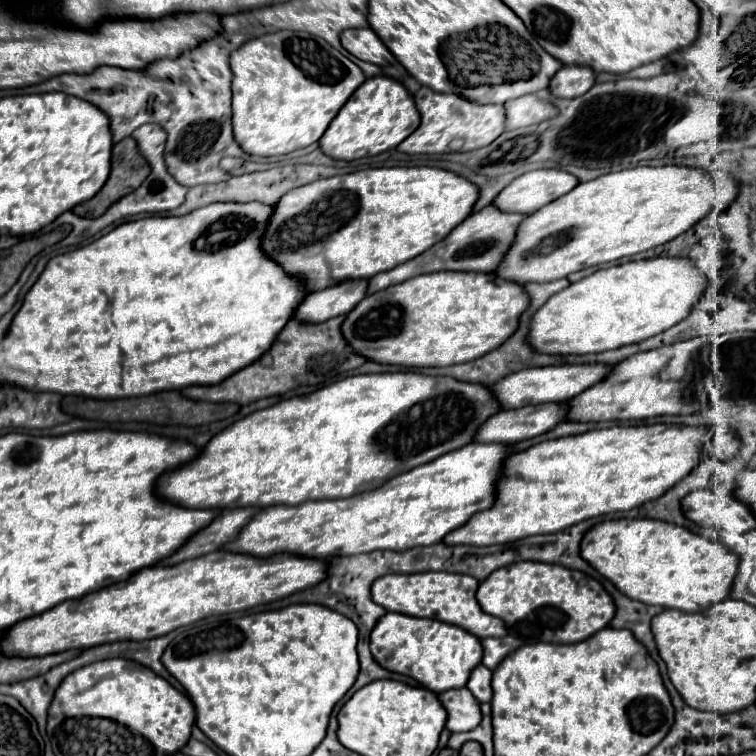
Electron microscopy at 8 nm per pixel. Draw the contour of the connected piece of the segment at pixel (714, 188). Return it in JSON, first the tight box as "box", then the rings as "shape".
{"box":[495,167,737,285],"shape":[[[635,167],[607,173],[579,183],[567,195],[527,215],[495,275],[519,285],[547,283],[587,267],[613,263],[675,239],[713,209],[727,209],[735,197],[737,183],[731,175],[719,175],[715,183],[713,175],[691,167]]]}

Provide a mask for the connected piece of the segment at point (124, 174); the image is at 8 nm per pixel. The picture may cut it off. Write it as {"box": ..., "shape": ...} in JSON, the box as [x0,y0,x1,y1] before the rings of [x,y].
{"box":[73,137,149,219],"shape":[[[125,137],[123,141],[113,145],[111,159],[111,175],[103,189],[95,197],[79,203],[73,209],[79,217],[93,219],[103,215],[115,201],[137,189],[149,175],[149,163],[139,153],[137,143],[131,137]]]}

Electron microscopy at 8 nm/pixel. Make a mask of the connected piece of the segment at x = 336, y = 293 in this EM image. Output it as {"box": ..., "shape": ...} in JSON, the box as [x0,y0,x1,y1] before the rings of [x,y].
{"box":[293,281,367,323],"shape":[[[343,281],[343,285],[333,285],[323,293],[307,293],[293,317],[301,323],[321,323],[349,313],[365,295],[367,281]]]}

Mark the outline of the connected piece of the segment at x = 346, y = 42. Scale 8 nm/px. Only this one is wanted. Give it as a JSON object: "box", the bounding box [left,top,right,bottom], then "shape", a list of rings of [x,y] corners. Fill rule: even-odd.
{"box":[341,29,397,67],"shape":[[[347,29],[341,33],[341,45],[353,57],[375,63],[379,67],[393,65],[397,61],[373,29]]]}

